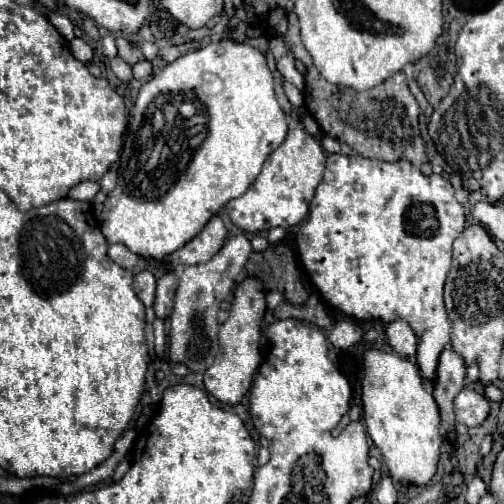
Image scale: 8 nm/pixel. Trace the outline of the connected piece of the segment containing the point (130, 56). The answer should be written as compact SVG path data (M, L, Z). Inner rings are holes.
M116 37L116 49L118 49L118 55L130 65L134 65L136 61L142 59L142 51L124 37Z

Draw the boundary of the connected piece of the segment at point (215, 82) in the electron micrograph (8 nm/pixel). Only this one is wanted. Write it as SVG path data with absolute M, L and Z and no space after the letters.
M226 37L222 41L210 43L206 47L200 47L196 51L192 51L192 53L186 53L186 55L178 57L174 63L166 65L150 81L146 81L140 87L140 93L136 97L132 117L130 117L130 125L126 129L122 155L120 155L118 185L114 187L114 191L108 193L108 197L104 201L104 209L100 213L100 229L102 229L104 237L106 237L106 241L108 243L122 243L132 253L136 253L140 257L162 259L164 255L174 253L176 249L186 245L192 237L196 237L196 233L200 233L200 229L204 229L204 225L210 221L210 217L216 215L218 209L222 209L230 199L240 197L248 189L248 185L252 185L252 181L260 175L260 169L262 169L264 161L268 159L268 155L282 145L287 133L286 114L278 105L272 72L266 65L266 57L258 49L254 49L252 45L246 45L246 43L236 43L234 39Z

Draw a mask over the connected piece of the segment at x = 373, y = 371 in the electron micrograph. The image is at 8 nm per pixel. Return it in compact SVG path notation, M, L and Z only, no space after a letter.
M368 349L364 353L364 365L364 421L368 435L382 453L382 463L386 465L392 481L398 485L428 485L430 479L436 475L444 441L444 436L440 435L440 413L432 393L424 389L418 367L396 353Z

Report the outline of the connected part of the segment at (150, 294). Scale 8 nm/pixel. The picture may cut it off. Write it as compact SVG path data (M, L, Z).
M140 271L134 277L134 291L144 303L144 307L152 307L154 303L154 291L156 291L156 279L150 271Z

